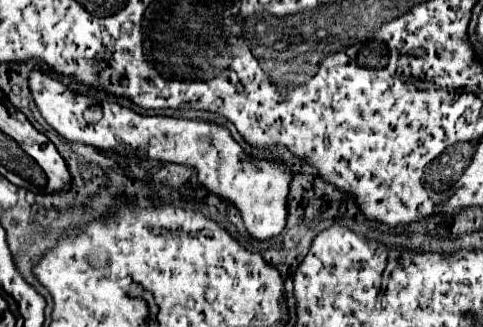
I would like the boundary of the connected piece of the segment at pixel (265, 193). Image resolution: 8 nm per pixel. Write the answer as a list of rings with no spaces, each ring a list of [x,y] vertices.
[[[35,67],[29,73],[29,89],[35,99],[37,109],[41,111],[41,117],[65,139],[69,141],[79,141],[103,151],[117,151],[123,157],[139,157],[139,159],[153,159],[153,161],[165,161],[165,163],[183,163],[189,165],[197,171],[199,183],[203,183],[211,193],[219,195],[221,199],[231,201],[239,211],[245,221],[245,227],[251,237],[255,239],[269,239],[273,235],[279,235],[285,227],[287,219],[287,193],[289,193],[289,183],[293,179],[293,171],[289,165],[283,161],[269,161],[269,159],[259,159],[243,153],[241,145],[231,137],[229,129],[217,123],[209,123],[203,119],[175,119],[175,117],[165,117],[165,115],[139,115],[133,109],[121,107],[117,103],[101,103],[103,109],[103,119],[99,123],[87,123],[83,119],[83,111],[89,103],[85,95],[75,95],[63,81],[43,73],[39,67]]]

